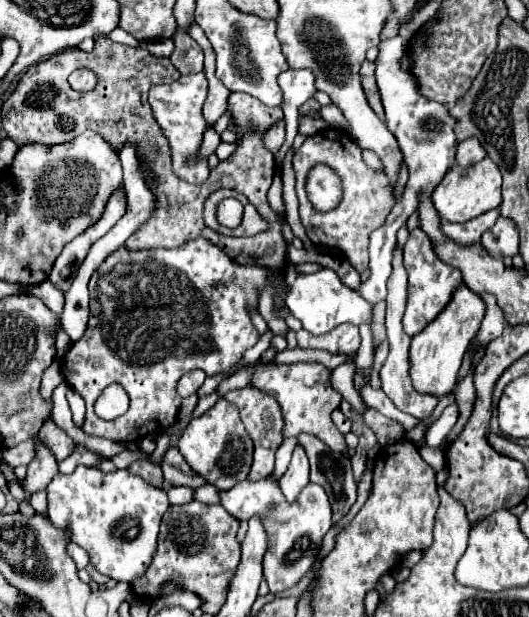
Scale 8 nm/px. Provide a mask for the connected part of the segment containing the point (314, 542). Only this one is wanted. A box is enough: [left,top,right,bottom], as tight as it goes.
[220,477,332,593]

